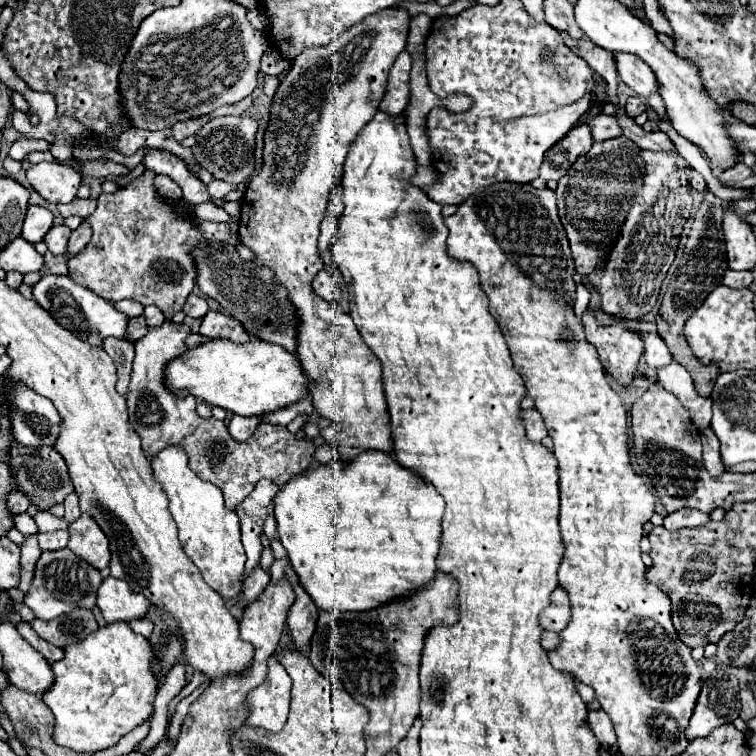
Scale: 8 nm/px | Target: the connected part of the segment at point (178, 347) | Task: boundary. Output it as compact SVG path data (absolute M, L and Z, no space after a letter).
M165 321L161 327L149 327L147 335L135 343L133 375L129 383L129 393L125 395L129 421L143 441L143 453L147 453L145 457L153 459L157 451L163 451L163 447L169 445L183 447L189 455L191 471L199 479L219 487L223 491L225 507L235 509L253 491L259 479L271 479L275 485L283 487L291 477L307 471L309 463L313 461L315 445L311 439L299 441L287 427L271 423L261 423L247 441L239 443L231 439L223 421L217 421L215 417L199 417L195 409L197 403L191 395L181 399L169 393L163 387L163 369L171 359L187 351L185 337L189 333L191 329L183 323L175 325L171 321Z

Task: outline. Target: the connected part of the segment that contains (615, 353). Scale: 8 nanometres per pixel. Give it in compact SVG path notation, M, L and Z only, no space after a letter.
M599 295L591 297L591 309L581 317L585 339L591 343L597 353L599 361L603 363L605 371L623 387L627 387L637 371L637 363L643 353L643 343L637 333L625 331L619 323L609 327L599 327L595 321L593 311L599 311Z

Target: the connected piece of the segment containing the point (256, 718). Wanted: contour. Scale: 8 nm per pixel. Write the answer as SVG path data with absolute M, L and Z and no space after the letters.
M271 655L267 679L247 693L249 715L245 719L247 727L261 727L269 733L279 733L287 721L289 699L291 699L291 677L283 665Z

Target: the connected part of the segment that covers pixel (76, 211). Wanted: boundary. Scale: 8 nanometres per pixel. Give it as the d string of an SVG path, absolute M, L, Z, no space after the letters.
M73 199L67 205L57 205L57 209L59 209L59 213L63 217L77 215L77 217L85 219L85 217L89 217L95 211L95 201L93 199Z

